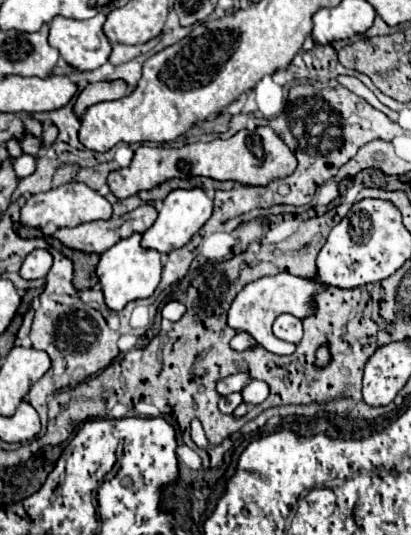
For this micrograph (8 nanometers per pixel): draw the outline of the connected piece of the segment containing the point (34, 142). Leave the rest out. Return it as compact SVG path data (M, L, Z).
M22 134L22 138L26 140L26 142L22 142L22 150L24 150L24 154L36 156L38 150L40 150L40 140L34 138L34 136L30 136L30 134Z

